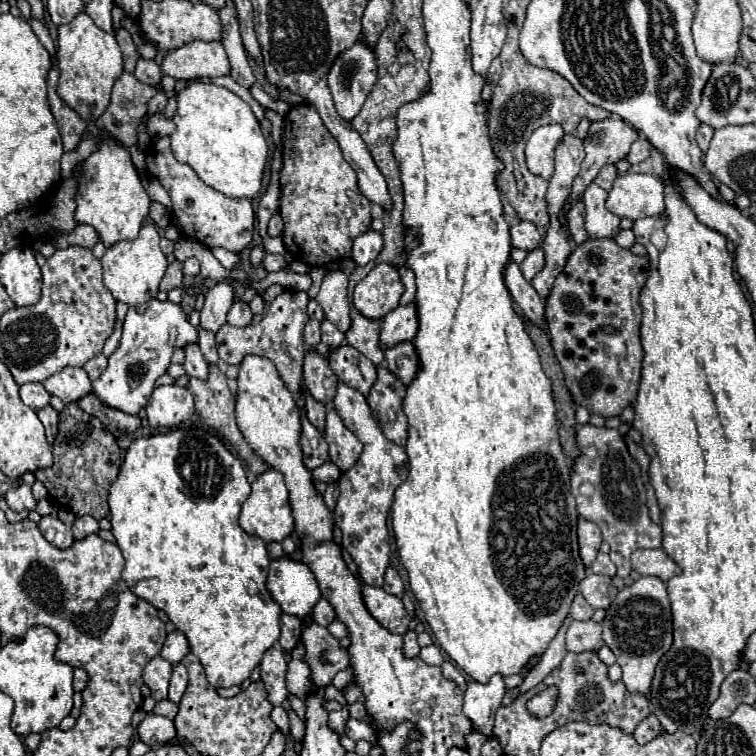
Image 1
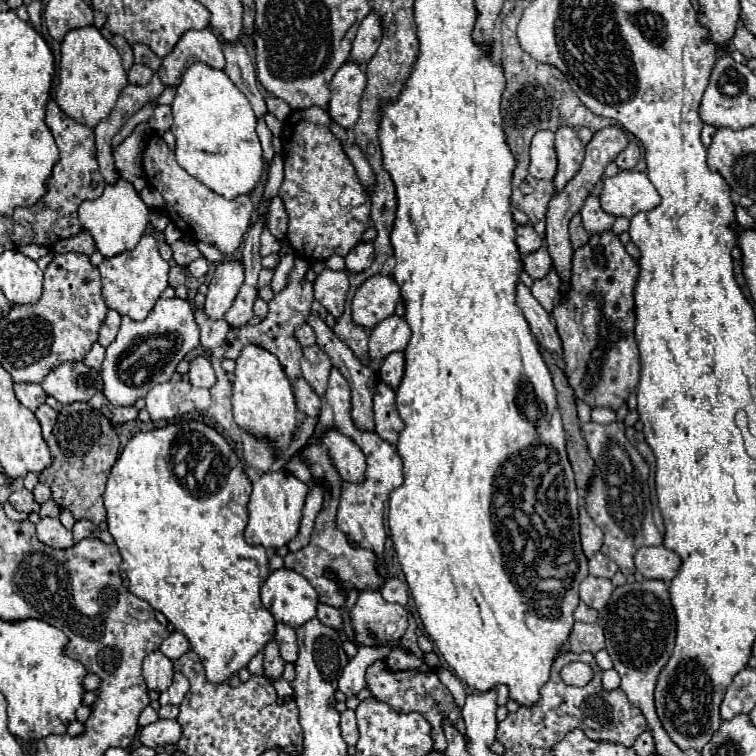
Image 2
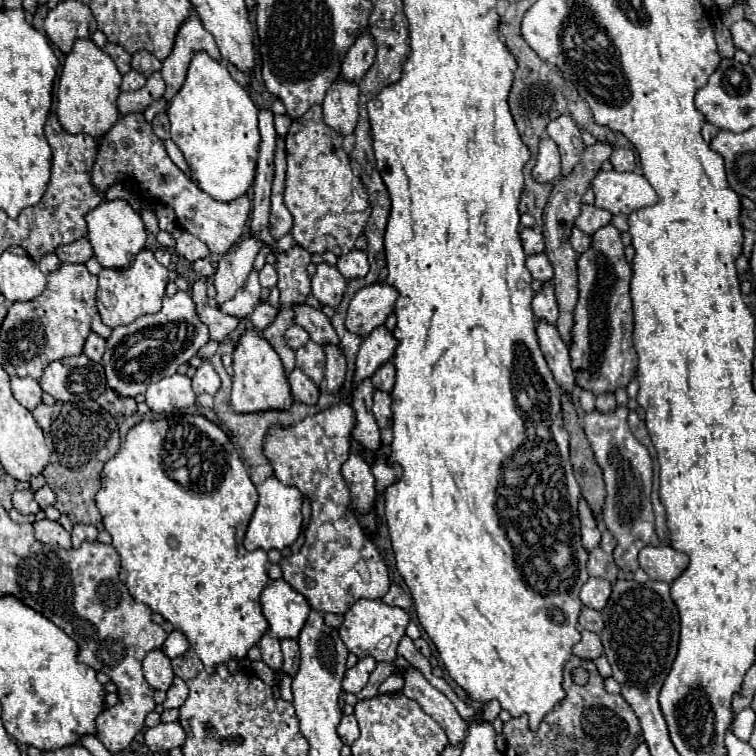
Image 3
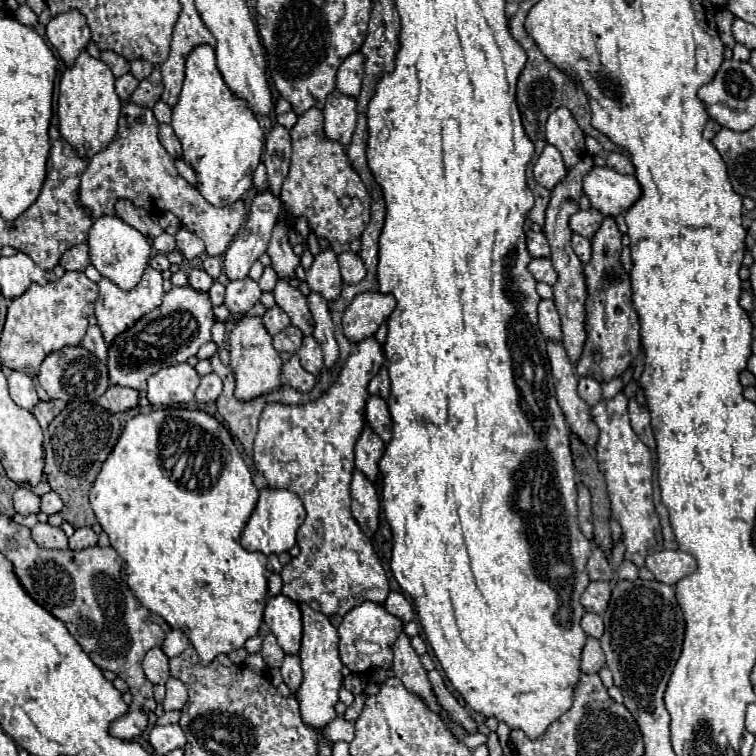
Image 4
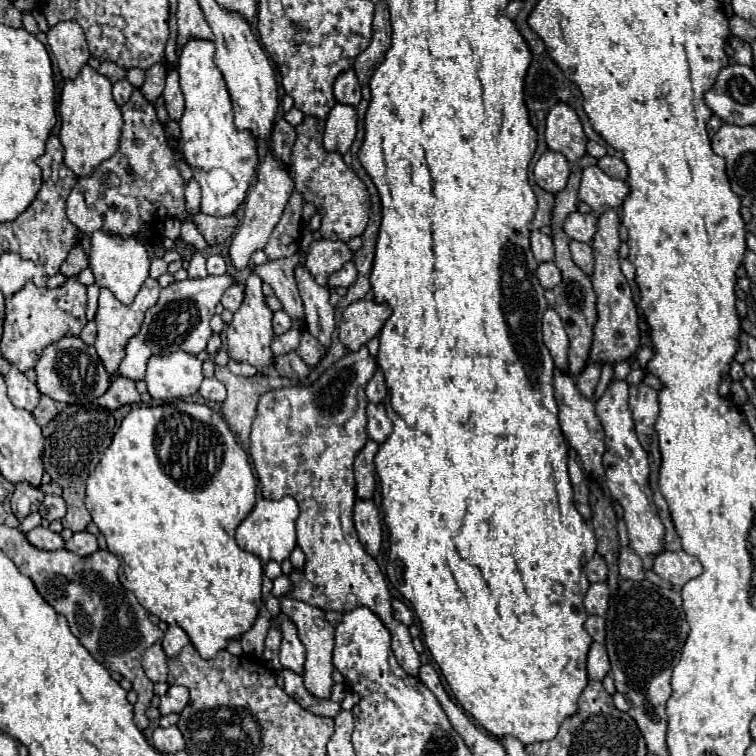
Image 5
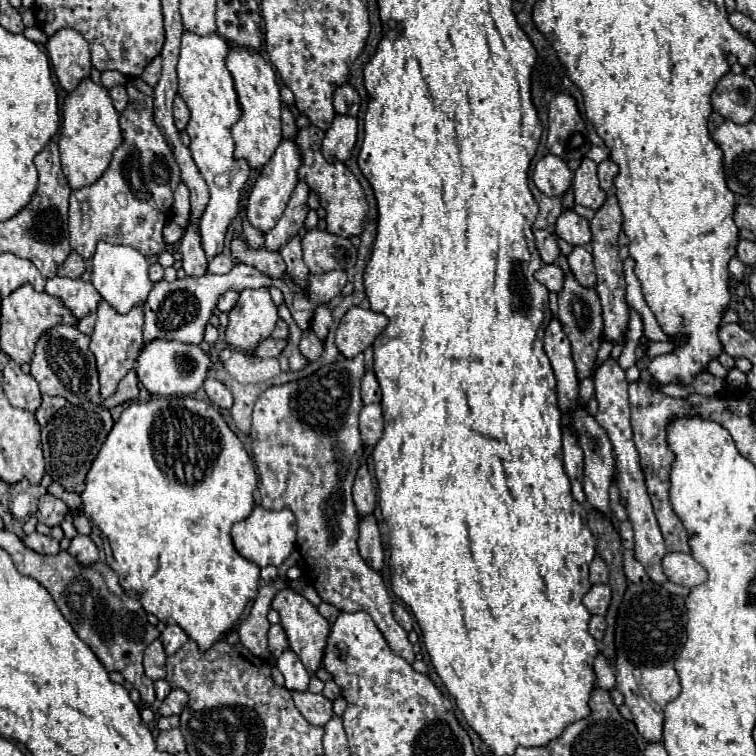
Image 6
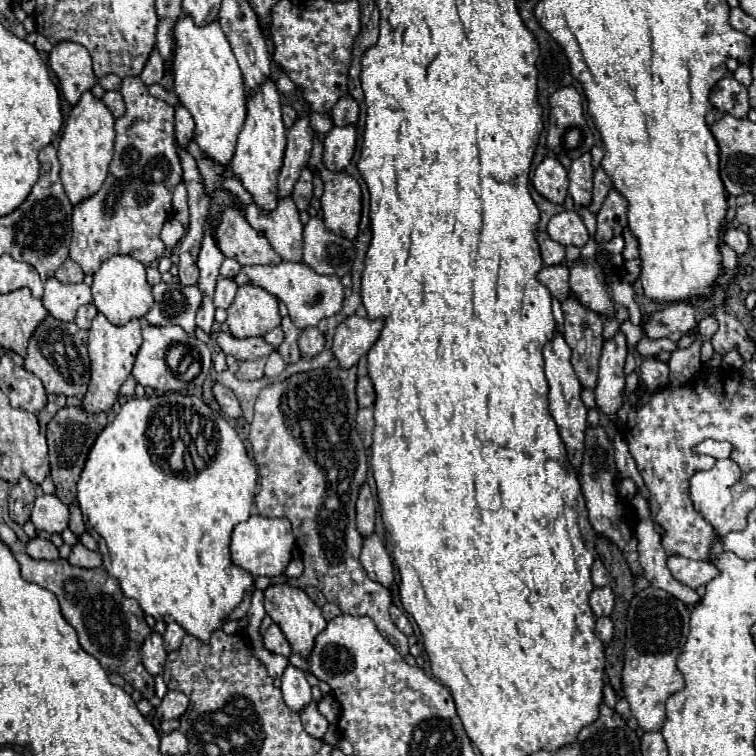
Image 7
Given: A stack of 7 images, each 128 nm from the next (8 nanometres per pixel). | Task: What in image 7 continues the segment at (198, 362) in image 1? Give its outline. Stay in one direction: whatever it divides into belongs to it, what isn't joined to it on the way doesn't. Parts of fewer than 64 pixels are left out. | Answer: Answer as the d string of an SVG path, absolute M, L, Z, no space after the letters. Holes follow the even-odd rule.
M214 384L214 398L216 398L216 402L220 404L220 408L222 408L222 412L226 414L226 416L230 416L230 418L242 418L242 408L240 408L240 402L236 400L236 396L228 390L228 388L224 388L222 384Z

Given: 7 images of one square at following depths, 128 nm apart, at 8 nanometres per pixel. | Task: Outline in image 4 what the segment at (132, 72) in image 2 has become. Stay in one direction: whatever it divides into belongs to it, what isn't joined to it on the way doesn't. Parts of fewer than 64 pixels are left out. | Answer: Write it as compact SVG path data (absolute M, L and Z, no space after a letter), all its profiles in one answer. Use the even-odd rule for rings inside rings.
M132 74L120 76L120 78L116 80L116 94L118 94L118 98L120 98L122 102L130 100L132 92L136 90L136 86L138 86L138 80L136 80Z

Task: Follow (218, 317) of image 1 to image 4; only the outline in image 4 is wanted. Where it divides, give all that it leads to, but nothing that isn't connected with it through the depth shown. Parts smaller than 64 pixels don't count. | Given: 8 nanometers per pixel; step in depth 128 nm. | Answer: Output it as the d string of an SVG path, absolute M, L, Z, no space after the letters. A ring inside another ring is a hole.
M268 188L268 192L260 192L260 196L254 196L252 198L248 220L240 228L240 234L232 240L232 244L228 246L228 250L224 254L224 270L226 270L226 274L228 274L230 280L246 278L250 266L258 260L258 256L262 256L266 252L268 242L270 242L272 228L274 228L274 224L276 224L276 220L280 216L280 212L282 212L282 200L270 188Z

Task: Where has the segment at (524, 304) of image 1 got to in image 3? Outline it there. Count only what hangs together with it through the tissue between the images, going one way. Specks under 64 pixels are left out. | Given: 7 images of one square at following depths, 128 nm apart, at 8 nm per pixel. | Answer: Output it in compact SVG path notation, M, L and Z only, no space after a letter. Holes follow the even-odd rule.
M538 322L536 334L540 340L540 348L546 356L546 362L554 374L556 384L566 394L572 394L572 390L576 388L576 380L574 380L574 372L570 366L570 352L568 352L568 346L564 344L564 340L560 338L560 334L556 332L556 326L552 326L548 322Z

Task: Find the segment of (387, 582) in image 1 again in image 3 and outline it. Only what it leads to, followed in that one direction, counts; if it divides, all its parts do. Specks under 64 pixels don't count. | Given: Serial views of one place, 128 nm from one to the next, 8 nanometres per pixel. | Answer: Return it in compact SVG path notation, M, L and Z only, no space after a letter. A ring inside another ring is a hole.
M392 584L390 590L388 590L388 594L382 598L382 602L386 602L388 606L398 606L398 608L402 608L402 610L408 610L410 604L412 604L412 598L410 598L410 594L408 594L406 590L402 590L398 584Z

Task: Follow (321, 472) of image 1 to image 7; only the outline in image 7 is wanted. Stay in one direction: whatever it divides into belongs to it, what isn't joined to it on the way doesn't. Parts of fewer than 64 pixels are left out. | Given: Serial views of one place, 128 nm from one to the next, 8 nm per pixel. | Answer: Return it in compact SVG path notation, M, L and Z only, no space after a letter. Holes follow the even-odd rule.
M250 516L246 522L238 524L232 532L232 544L230 544L232 564L236 564L238 568L244 568L254 578L256 576L276 578L286 572L286 566L292 558L292 554L290 554L292 546L294 546L294 536L290 530L290 522L286 518Z

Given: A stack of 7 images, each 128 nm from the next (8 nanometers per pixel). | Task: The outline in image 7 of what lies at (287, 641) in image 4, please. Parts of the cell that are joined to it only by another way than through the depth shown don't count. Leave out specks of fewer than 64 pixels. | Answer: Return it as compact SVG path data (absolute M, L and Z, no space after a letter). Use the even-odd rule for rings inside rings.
M290 666L284 670L282 674L282 696L286 706L300 714L308 704L312 704L312 694L310 694L310 684L306 682L304 672L300 672L298 668Z

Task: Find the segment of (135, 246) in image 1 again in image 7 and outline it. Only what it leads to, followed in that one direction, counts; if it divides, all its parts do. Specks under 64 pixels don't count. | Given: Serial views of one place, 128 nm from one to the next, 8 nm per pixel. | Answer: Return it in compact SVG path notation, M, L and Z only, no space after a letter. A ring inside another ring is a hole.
M98 314L92 320L90 326L90 340L88 340L88 356L90 356L90 382L88 382L88 390L82 396L82 404L80 408L84 408L86 412L98 414L98 412L108 412L120 392L120 386L124 384L124 380L130 376L132 372L132 364L136 358L136 352L142 344L142 336L140 336L140 320L130 320L126 326L114 326L110 324L102 314Z

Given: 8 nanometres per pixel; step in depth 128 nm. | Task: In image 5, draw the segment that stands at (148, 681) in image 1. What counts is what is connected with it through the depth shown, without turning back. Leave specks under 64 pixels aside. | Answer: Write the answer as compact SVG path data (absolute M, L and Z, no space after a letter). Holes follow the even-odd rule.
M154 644L154 646L150 646L150 648L144 652L142 666L144 666L146 676L148 676L152 682L166 682L168 666L166 666L166 654L164 654L164 650L162 650L160 644Z

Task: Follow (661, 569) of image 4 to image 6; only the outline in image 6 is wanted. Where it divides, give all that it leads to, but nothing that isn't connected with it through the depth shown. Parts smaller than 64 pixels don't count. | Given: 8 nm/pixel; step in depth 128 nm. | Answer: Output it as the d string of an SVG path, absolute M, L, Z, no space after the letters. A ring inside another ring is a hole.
M682 552L666 554L662 560L662 566L668 580L674 584L694 588L704 580L708 580L708 572L690 554L682 554Z

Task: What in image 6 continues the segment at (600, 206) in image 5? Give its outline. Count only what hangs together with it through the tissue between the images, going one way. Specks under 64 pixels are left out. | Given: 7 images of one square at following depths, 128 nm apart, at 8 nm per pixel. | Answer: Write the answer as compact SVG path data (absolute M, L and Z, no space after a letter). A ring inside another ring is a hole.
M582 158L580 166L574 172L574 202L588 206L592 210L598 210L604 200L606 194L600 190L598 186L598 176L596 176L596 164L590 158Z

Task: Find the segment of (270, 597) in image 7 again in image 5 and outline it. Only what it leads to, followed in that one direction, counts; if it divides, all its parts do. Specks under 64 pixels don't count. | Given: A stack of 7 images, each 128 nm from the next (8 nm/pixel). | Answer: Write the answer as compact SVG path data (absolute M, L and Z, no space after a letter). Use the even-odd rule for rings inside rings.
M288 596L280 598L280 608L282 614L286 614L292 624L296 626L296 632L300 636L300 642L306 648L306 662L304 662L304 686L318 698L328 698L330 696L330 688L332 688L332 648L334 648L334 628L326 622L324 612L316 606L304 604L302 600L292 600Z

